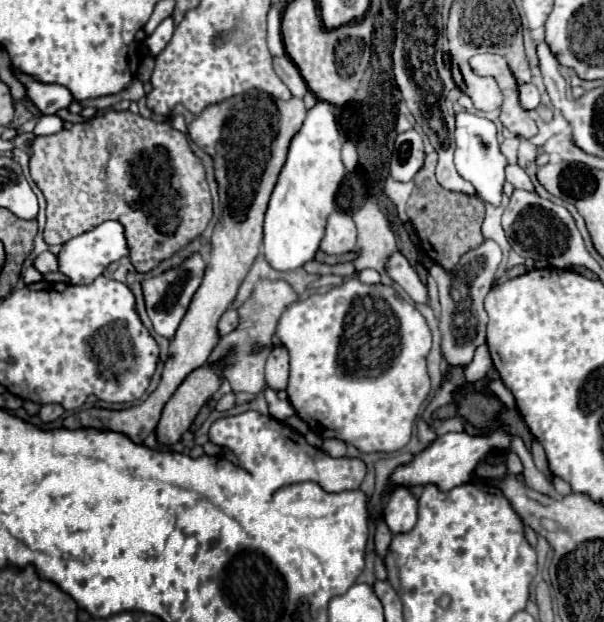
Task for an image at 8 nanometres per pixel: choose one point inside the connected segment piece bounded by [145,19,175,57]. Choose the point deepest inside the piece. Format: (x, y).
(157, 41)

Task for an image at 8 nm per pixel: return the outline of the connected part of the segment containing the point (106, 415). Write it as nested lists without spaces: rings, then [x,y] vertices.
[[[247,95],[229,97],[221,103],[209,105],[201,115],[189,125],[189,137],[215,159],[215,177],[219,183],[221,207],[227,211],[227,217],[221,217],[215,225],[211,237],[211,261],[207,265],[203,283],[193,295],[193,301],[171,341],[169,359],[163,367],[159,387],[141,403],[121,411],[109,409],[83,409],[79,413],[69,413],[63,419],[63,427],[95,427],[105,431],[119,431],[131,437],[135,443],[143,439],[157,427],[161,411],[181,381],[197,367],[205,365],[211,349],[219,341],[217,321],[231,305],[241,281],[249,273],[259,247],[263,241],[263,215],[267,209],[269,195],[277,183],[277,175],[285,163],[287,147],[291,135],[299,129],[299,123],[305,119],[303,99],[291,97],[289,101],[273,99],[249,99]]]

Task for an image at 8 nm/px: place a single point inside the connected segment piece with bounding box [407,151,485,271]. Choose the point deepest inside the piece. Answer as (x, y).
(449, 224)

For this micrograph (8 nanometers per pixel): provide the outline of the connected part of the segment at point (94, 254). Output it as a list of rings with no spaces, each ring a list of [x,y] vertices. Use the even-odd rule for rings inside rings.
[[[105,221],[99,227],[83,233],[79,237],[69,239],[61,247],[61,253],[57,255],[57,259],[59,259],[59,271],[63,275],[67,275],[73,285],[89,285],[99,275],[103,275],[103,271],[109,267],[109,263],[113,263],[113,261],[117,261],[117,259],[121,259],[125,255],[127,255],[127,243],[125,243],[125,235],[123,235],[121,223]]]

